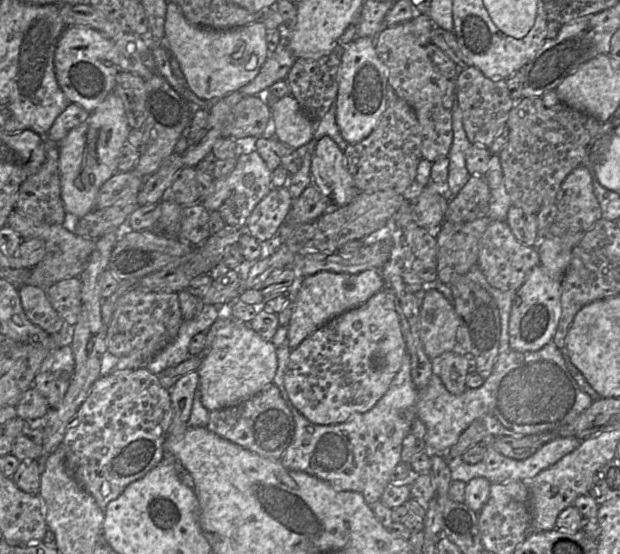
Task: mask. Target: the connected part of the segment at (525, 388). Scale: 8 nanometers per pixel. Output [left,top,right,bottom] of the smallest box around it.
[273,264,594,505]

